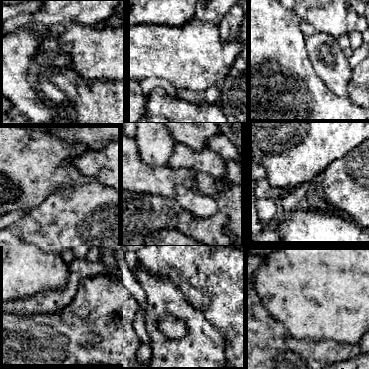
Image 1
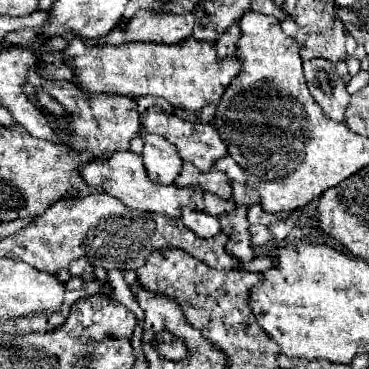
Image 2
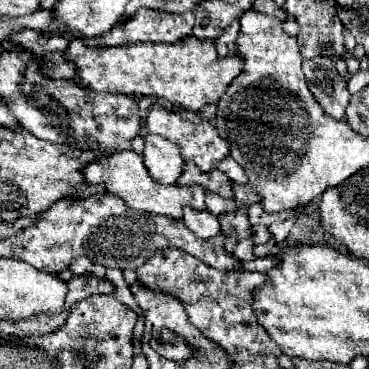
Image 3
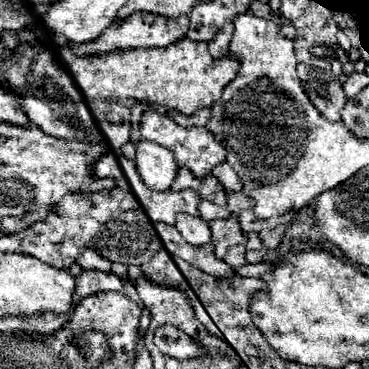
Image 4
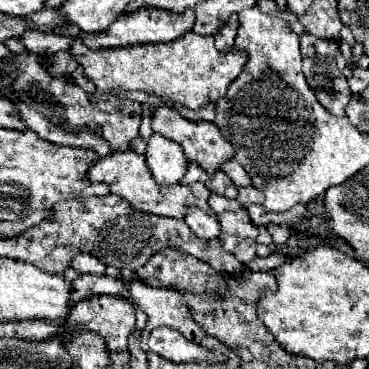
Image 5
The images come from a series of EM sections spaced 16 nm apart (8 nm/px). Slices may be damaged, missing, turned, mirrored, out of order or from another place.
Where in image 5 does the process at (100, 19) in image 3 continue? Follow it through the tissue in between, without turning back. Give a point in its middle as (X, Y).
(95, 8)

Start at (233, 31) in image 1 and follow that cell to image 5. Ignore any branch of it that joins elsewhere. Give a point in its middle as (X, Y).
(224, 40)

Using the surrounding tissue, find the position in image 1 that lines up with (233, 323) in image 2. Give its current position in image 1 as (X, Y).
(235, 301)

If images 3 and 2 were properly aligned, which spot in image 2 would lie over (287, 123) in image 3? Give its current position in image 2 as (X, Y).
(287, 123)

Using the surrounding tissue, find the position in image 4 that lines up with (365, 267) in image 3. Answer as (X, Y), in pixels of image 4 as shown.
(359, 271)

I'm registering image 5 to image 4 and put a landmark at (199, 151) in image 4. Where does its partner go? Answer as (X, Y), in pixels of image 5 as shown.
(206, 146)

